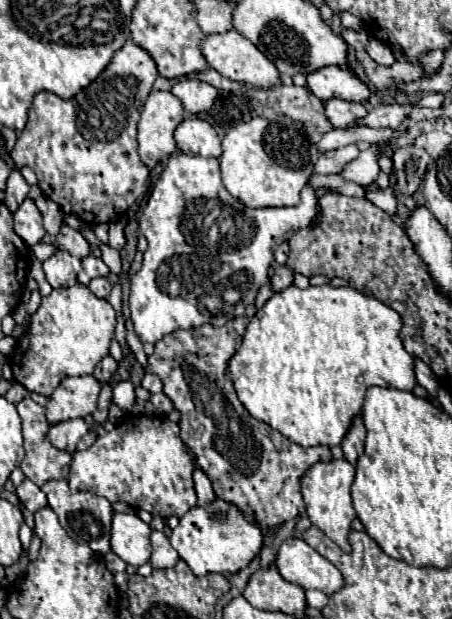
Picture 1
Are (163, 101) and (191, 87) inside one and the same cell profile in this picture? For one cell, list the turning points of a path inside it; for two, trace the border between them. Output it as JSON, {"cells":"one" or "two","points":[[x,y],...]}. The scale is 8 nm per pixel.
{"cells":"two","points":[[171,91],[183,103],[187,116]]}

